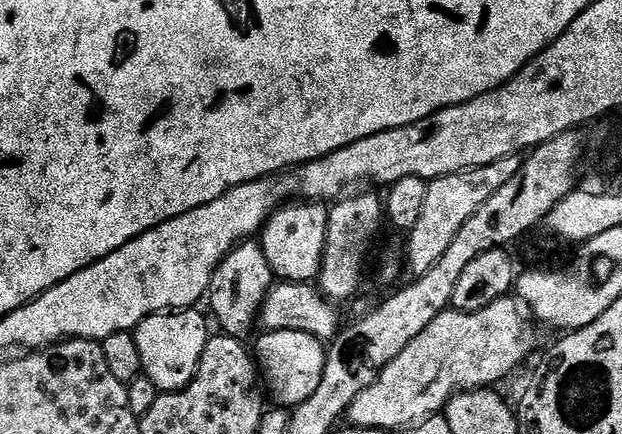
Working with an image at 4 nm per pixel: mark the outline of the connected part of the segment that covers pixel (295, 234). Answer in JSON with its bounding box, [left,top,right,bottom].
[262,203,328,282]

